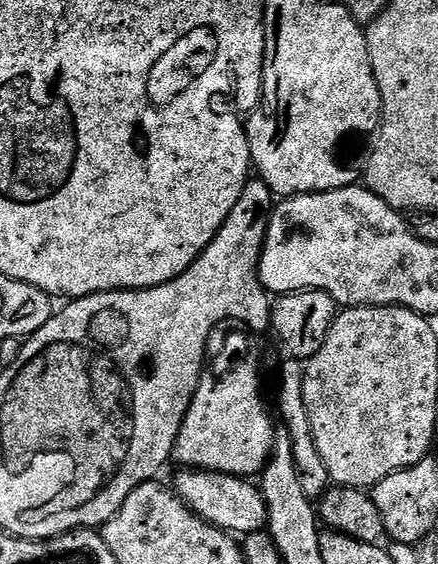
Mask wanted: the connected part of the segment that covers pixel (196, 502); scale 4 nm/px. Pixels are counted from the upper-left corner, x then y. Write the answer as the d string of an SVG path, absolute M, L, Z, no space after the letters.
M210 470L180 471L175 489L177 495L203 520L218 526L234 536L254 534L265 530L269 520L269 506L261 495L261 487L256 481L237 478L234 474L220 474Z

